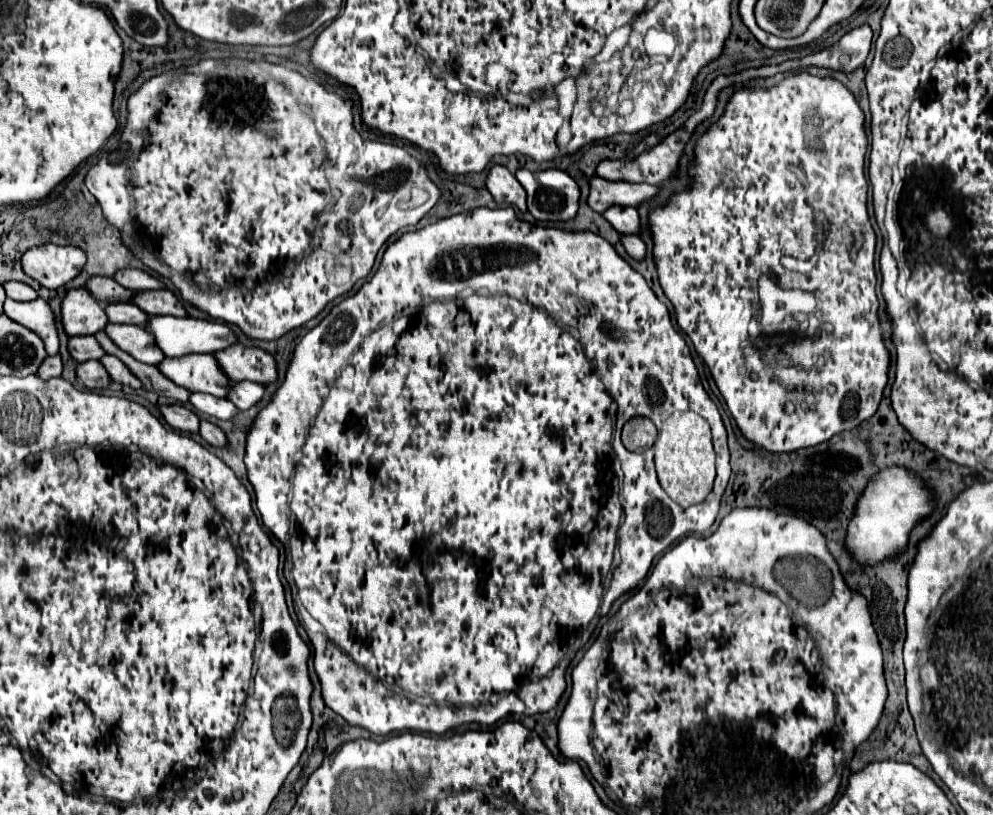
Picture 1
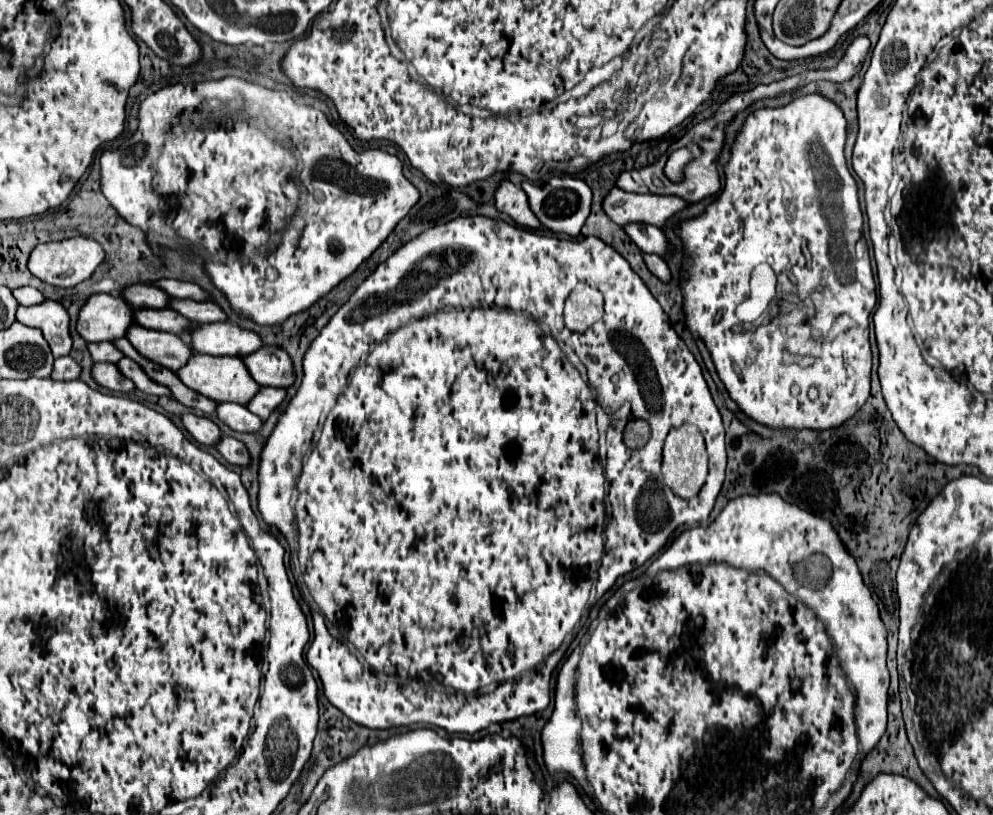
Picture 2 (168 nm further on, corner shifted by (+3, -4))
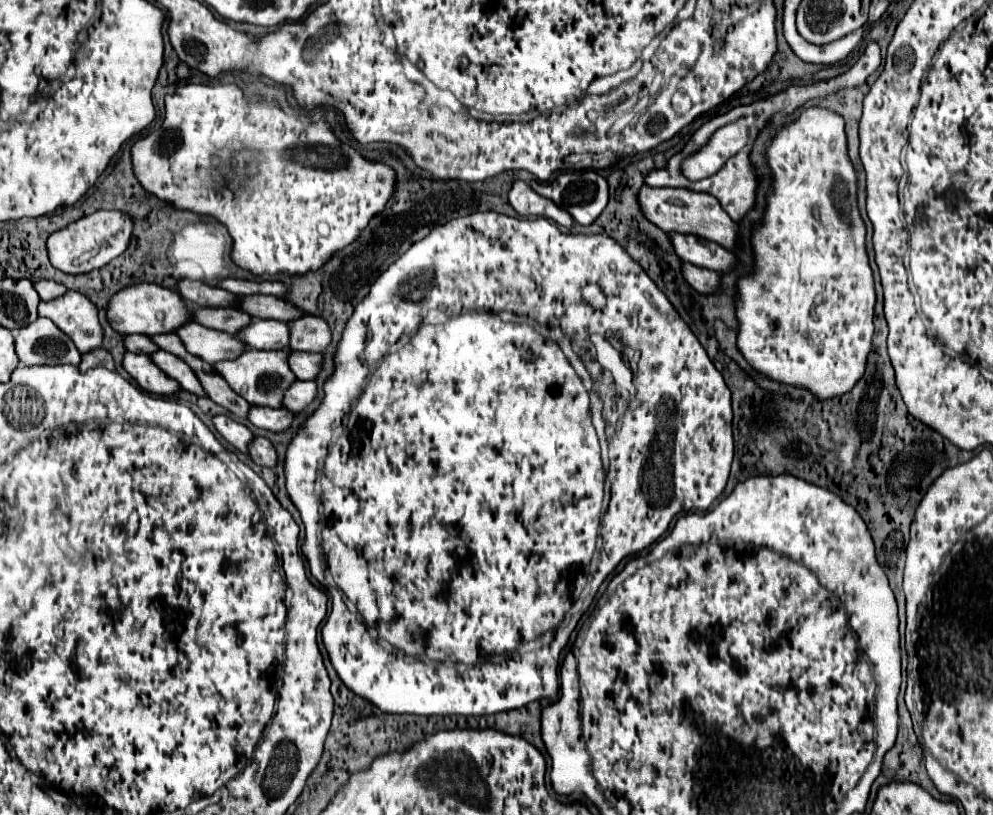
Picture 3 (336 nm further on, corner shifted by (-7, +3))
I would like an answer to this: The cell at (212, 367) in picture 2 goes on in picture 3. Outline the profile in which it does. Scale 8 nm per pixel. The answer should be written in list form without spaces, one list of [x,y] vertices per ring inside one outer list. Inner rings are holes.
[[[247,349],[247,351],[243,351],[239,357],[235,357],[231,361],[217,361],[213,367],[215,367],[215,371],[219,371],[223,375],[223,379],[229,383],[229,387],[235,393],[239,393],[251,405],[281,407],[279,401],[283,399],[283,393],[287,391],[291,381],[295,381],[295,375],[291,373],[291,369],[287,365],[285,349],[283,351]]]

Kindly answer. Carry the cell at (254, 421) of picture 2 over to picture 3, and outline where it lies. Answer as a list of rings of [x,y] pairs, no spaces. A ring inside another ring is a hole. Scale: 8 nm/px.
[[[251,405],[247,419],[261,429],[269,429],[269,431],[285,431],[289,429],[291,421],[293,421],[293,413],[287,409],[271,409],[271,407],[257,407]]]

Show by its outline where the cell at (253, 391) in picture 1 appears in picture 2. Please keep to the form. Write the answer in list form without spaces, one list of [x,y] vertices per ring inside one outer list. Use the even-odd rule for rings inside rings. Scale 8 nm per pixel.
[[[261,388],[255,398],[249,402],[249,410],[253,410],[253,414],[257,414],[261,420],[267,420],[271,416],[271,412],[283,402],[283,398],[287,396],[285,388]]]

